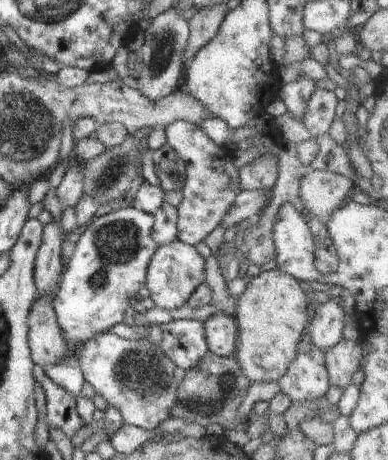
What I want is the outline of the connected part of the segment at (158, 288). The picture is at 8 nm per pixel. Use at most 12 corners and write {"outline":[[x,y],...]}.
{"outline":[[179,239],[157,246],[145,283],[177,309],[206,283],[205,261]]}

